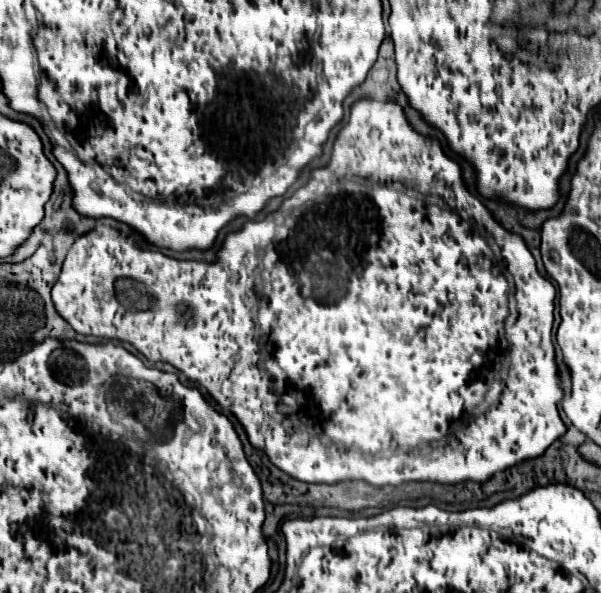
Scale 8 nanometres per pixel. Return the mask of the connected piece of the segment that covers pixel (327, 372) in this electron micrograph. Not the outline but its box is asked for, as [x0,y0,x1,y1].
[52,100,566,486]

